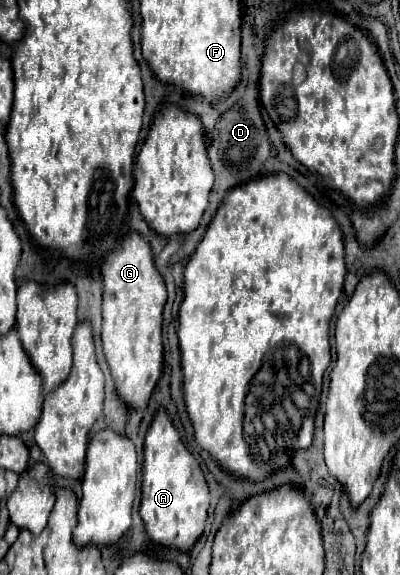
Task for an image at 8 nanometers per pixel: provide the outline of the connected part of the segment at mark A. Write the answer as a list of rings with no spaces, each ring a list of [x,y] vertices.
[[[159,410],[145,436],[145,460],[141,478],[141,518],[147,536],[165,546],[189,552],[205,532],[209,510],[209,488],[199,462],[185,448],[165,410]]]

